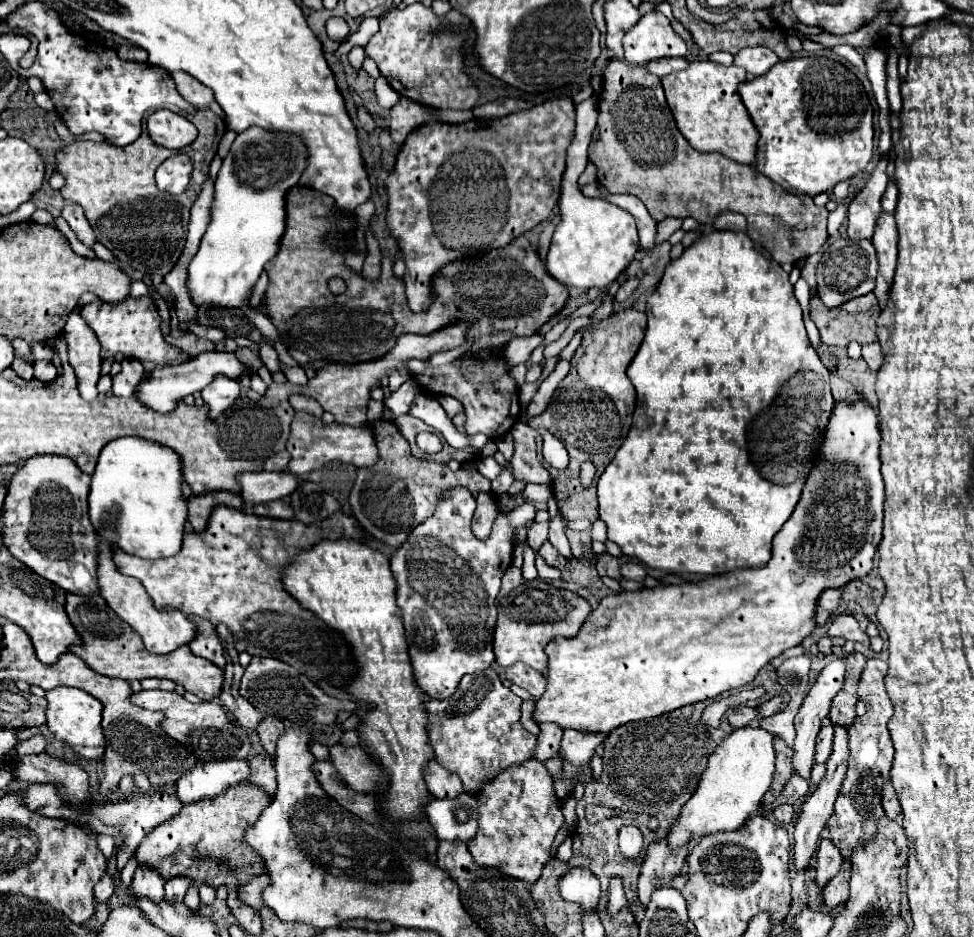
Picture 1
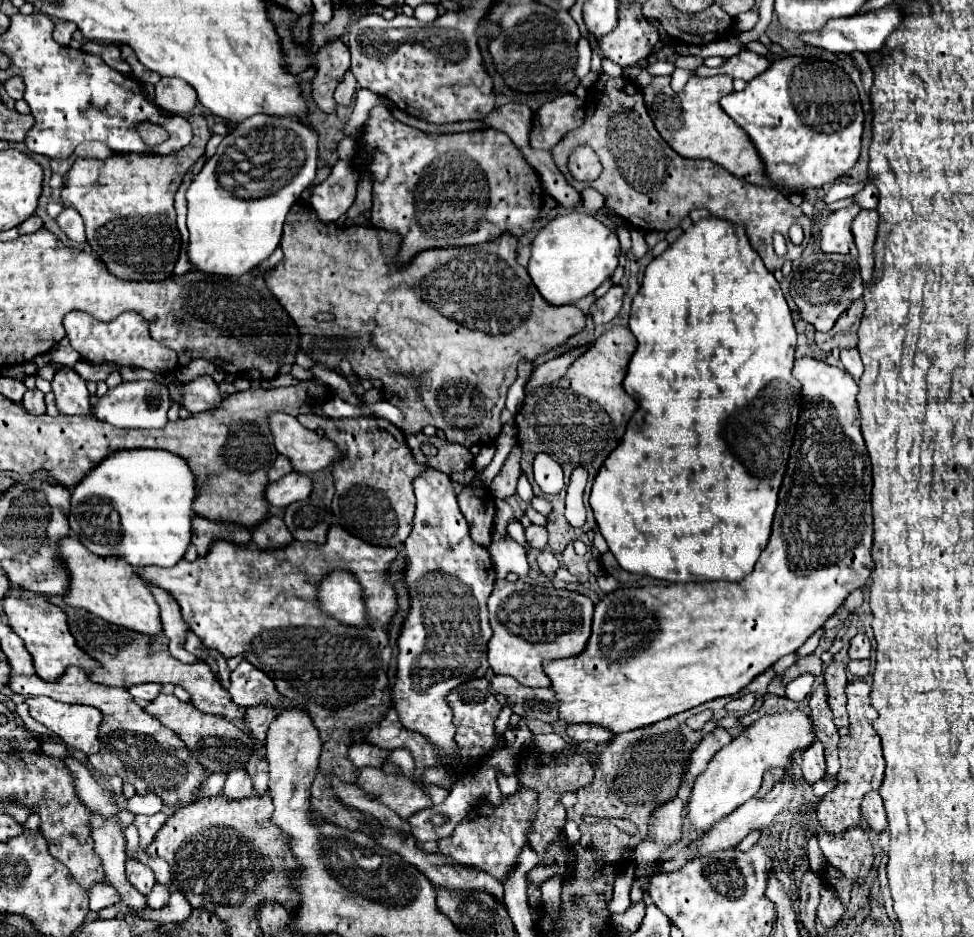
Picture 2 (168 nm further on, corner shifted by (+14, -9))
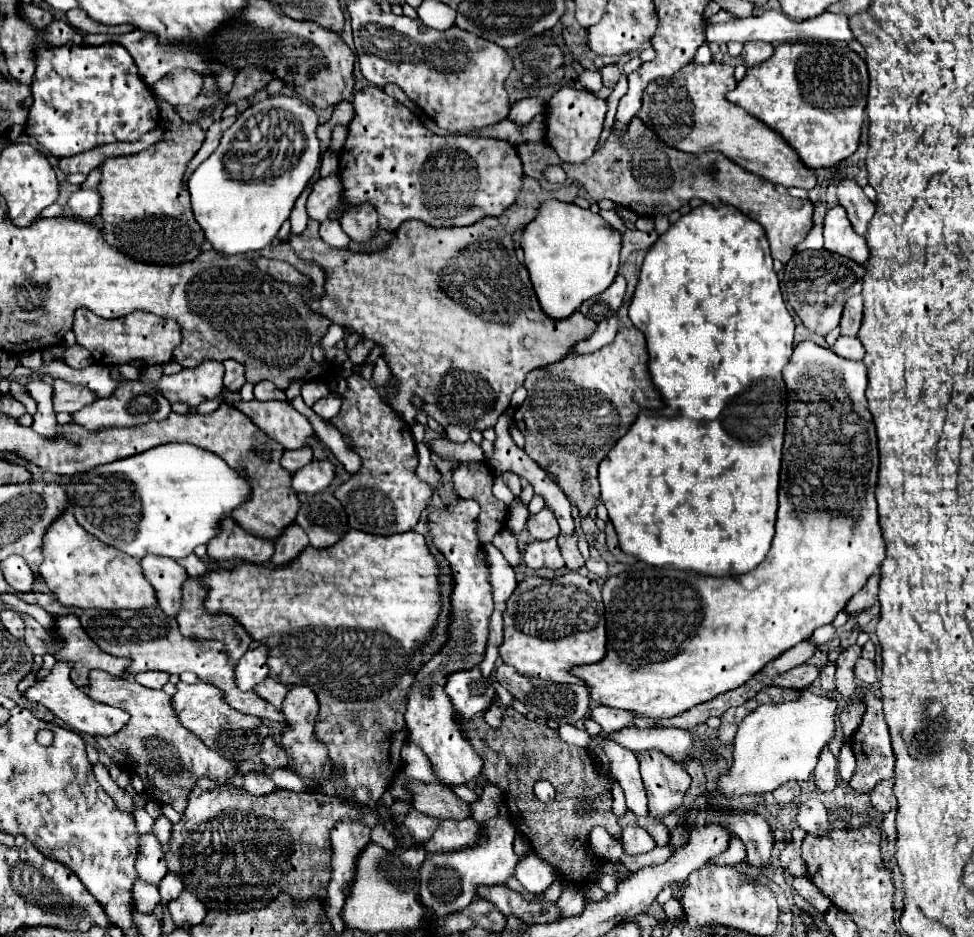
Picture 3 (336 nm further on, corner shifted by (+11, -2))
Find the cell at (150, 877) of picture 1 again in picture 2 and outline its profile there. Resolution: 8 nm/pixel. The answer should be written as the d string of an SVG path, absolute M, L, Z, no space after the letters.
M127 861L125 867L127 867L125 873L127 873L129 883L131 883L139 893L149 895L149 891L151 891L153 885L155 885L155 875L153 875L151 867L141 865L139 861Z

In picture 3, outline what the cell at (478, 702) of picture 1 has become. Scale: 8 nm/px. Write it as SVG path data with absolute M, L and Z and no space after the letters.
M470 668L448 676L446 694L450 696L452 704L456 704L456 710L462 712L464 720L468 720L490 706L496 690L492 682L480 674L480 668Z

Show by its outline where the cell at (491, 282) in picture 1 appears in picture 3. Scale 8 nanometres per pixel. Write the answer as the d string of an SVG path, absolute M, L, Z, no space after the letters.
M524 176L524 186L522 186L522 192L520 196L516 198L516 204L512 204L512 208L508 208L504 212L504 216L486 216L484 220L472 224L472 226L464 226L464 228L432 228L420 220L408 220L400 226L400 230L396 232L392 244L384 250L378 250L378 252L350 252L350 250L336 250L332 246L328 246L320 236L318 236L318 222L310 220L310 226L304 234L298 234L298 236L292 236L290 238L290 244L292 248L296 250L296 254L300 258L306 258L310 262L316 262L320 266L324 266L326 270L326 294L322 300L308 300L308 304L312 304L312 308L320 314L324 314L330 322L336 322L344 328L348 328L350 332L358 332L362 334L366 340L374 340L376 344L384 346L384 360L390 364L392 368L392 374L394 374L394 380L390 382L392 388L394 388L394 394L390 394L390 404L392 408L404 416L404 420L408 424L414 424L414 418L416 418L416 408L412 406L412 396L420 396L424 398L424 410L428 416L432 416L440 426L444 426L446 430L446 436L448 440L452 442L466 442L470 438L470 430L486 430L490 426L496 424L498 416L510 406L510 402L506 402L506 386L508 386L508 380L510 380L510 398L514 394L516 388L520 388L524 384L524 378L528 372L536 370L536 368L544 368L548 364L554 364L554 362L560 362L562 358L568 356L568 352L580 342L580 340L586 340L588 336L592 336L592 332L596 330L596 322L592 322L590 318L582 316L580 312L574 312L570 318L566 320L550 320L540 304L538 304L538 298L534 294L534 288L532 288L532 282L528 278L528 272L526 268L522 268L516 260L516 254L514 254L514 244L512 244L512 234L518 230L518 228L524 228L524 224L528 224L534 216L536 216L536 210L540 208L540 204L546 200L546 198L558 198L558 200L566 200L566 202L572 202L576 196L578 196L578 186L566 186L562 190L556 190L556 192L548 192L548 190L542 190L540 184L534 180L534 178L526 178Z

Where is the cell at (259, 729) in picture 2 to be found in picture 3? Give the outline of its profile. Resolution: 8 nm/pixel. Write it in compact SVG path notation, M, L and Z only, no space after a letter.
M268 676L268 680L264 680L262 684L258 684L254 688L254 692L258 696L262 696L264 700L268 700L270 704L274 704L276 708L282 708L282 702L284 702L284 696L286 696L288 688L284 684L280 684L280 680Z

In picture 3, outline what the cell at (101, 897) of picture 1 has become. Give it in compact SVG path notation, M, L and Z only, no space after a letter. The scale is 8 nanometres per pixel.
M136 880L136 882L134 882L132 894L134 894L134 902L136 902L138 912L142 912L142 914L152 914L154 908L162 902L162 900L160 900L158 886L148 884L148 882L144 882L144 880Z

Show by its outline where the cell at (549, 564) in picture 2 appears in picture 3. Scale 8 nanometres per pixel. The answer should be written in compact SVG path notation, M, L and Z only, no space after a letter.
M556 538L530 542L522 554L522 564L530 570L538 570L538 568L560 570L560 568L564 568L564 560L562 560Z

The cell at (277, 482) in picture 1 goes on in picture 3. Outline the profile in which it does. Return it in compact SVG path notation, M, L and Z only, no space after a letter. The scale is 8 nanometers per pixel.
M312 460L302 470L294 472L292 488L298 494L318 494L326 490L336 476L336 466L330 460Z

